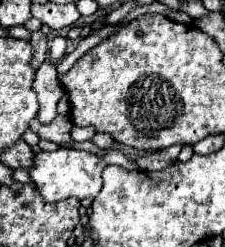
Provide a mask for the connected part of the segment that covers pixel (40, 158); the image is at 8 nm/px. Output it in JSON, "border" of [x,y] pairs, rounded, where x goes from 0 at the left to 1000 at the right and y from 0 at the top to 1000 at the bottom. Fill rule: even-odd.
{"border":[[[262,599],[244,615],[164,615],[147,640],[147,672],[129,680],[129,713],[156,737],[164,769],[191,785],[191,802],[209,802],[209,818],[262,818],[280,802],[422,802],[422,785],[440,785],[440,753],[458,745],[449,729],[449,696],[476,664],[520,664],[569,688],[618,688],[613,672],[573,640],[556,640],[538,615],[520,607],[476,607],[458,640],[404,623],[404,615],[369,615],[369,607],[324,607],[324,599]]]}

